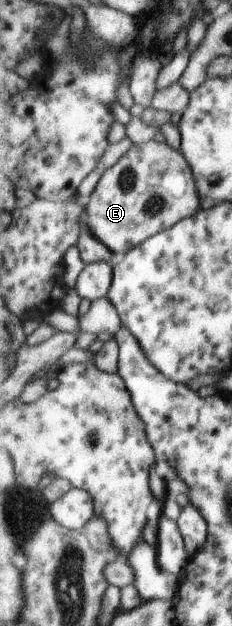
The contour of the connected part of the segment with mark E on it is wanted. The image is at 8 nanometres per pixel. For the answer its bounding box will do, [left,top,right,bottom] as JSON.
[85,139,203,258]

